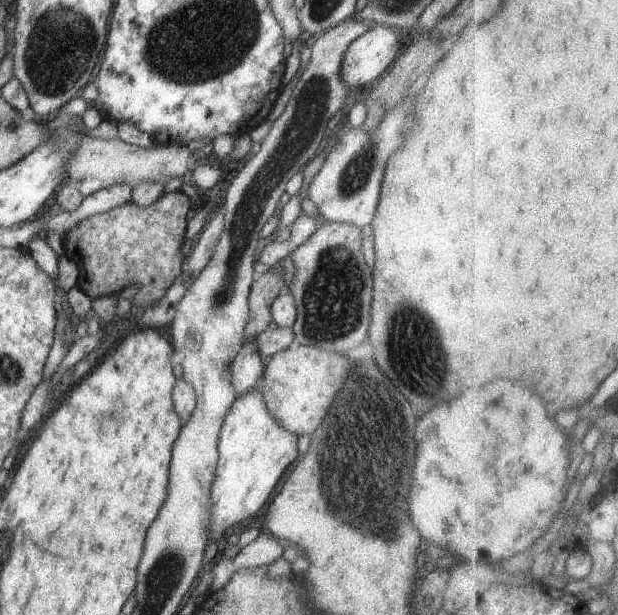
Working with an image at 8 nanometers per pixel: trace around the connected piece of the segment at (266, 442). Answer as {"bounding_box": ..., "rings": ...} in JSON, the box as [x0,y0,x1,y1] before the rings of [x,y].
{"bounding_box":[207,388,301,542],"rings":[[[261,388],[247,390],[235,399],[223,420],[217,442],[219,460],[211,486],[211,518],[207,530],[210,542],[219,540],[230,526],[249,520],[259,512],[290,464],[301,457],[298,438],[299,434],[293,434],[271,416]]]}

